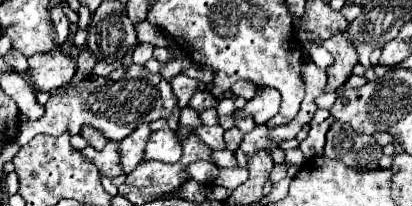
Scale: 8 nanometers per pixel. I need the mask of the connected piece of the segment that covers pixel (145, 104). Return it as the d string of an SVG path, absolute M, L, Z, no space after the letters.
M142 65L118 67L110 75L98 77L96 81L84 79L78 87L70 87L66 95L52 93L52 97L44 107L46 107L44 117L40 117L38 121L28 121L20 125L20 131L16 137L18 145L26 145L38 133L60 135L64 131L70 131L72 135L76 135L80 133L82 125L96 125L96 129L100 129L104 137L122 141L140 123L152 123L164 117L170 129L174 131L178 129L178 123L180 123L180 107L176 105L172 87L162 75L154 75Z

